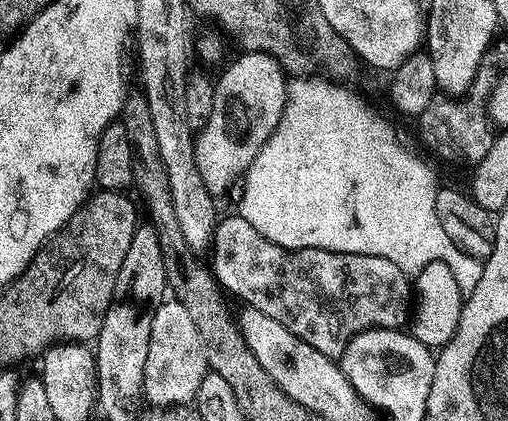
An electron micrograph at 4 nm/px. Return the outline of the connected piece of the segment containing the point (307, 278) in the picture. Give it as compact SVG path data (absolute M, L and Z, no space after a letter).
M241 216L223 217L214 228L214 279L227 295L235 294L239 303L260 308L264 316L280 320L288 332L300 336L304 344L312 344L316 352L328 358L341 359L348 344L358 334L369 330L397 330L407 325L412 314L411 279L392 260L384 256L364 256L363 254L345 254L332 252L324 248L304 248L286 250L282 246L269 242L248 220Z

